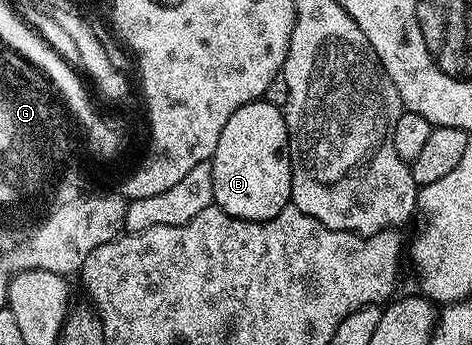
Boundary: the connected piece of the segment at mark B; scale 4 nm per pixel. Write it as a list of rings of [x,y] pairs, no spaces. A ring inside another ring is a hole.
[[[249,102],[224,124],[216,152],[214,168],[214,202],[225,214],[249,222],[266,222],[291,205],[292,168],[286,115],[271,102]]]

